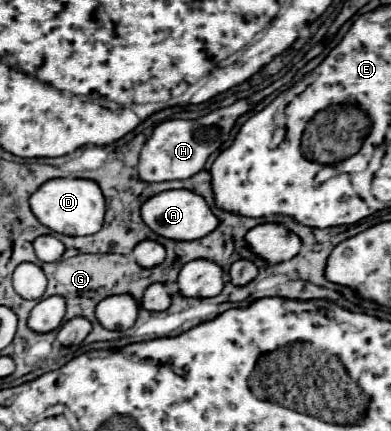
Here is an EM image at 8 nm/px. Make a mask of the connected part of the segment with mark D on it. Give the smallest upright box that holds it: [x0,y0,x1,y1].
[29,179,105,235]

